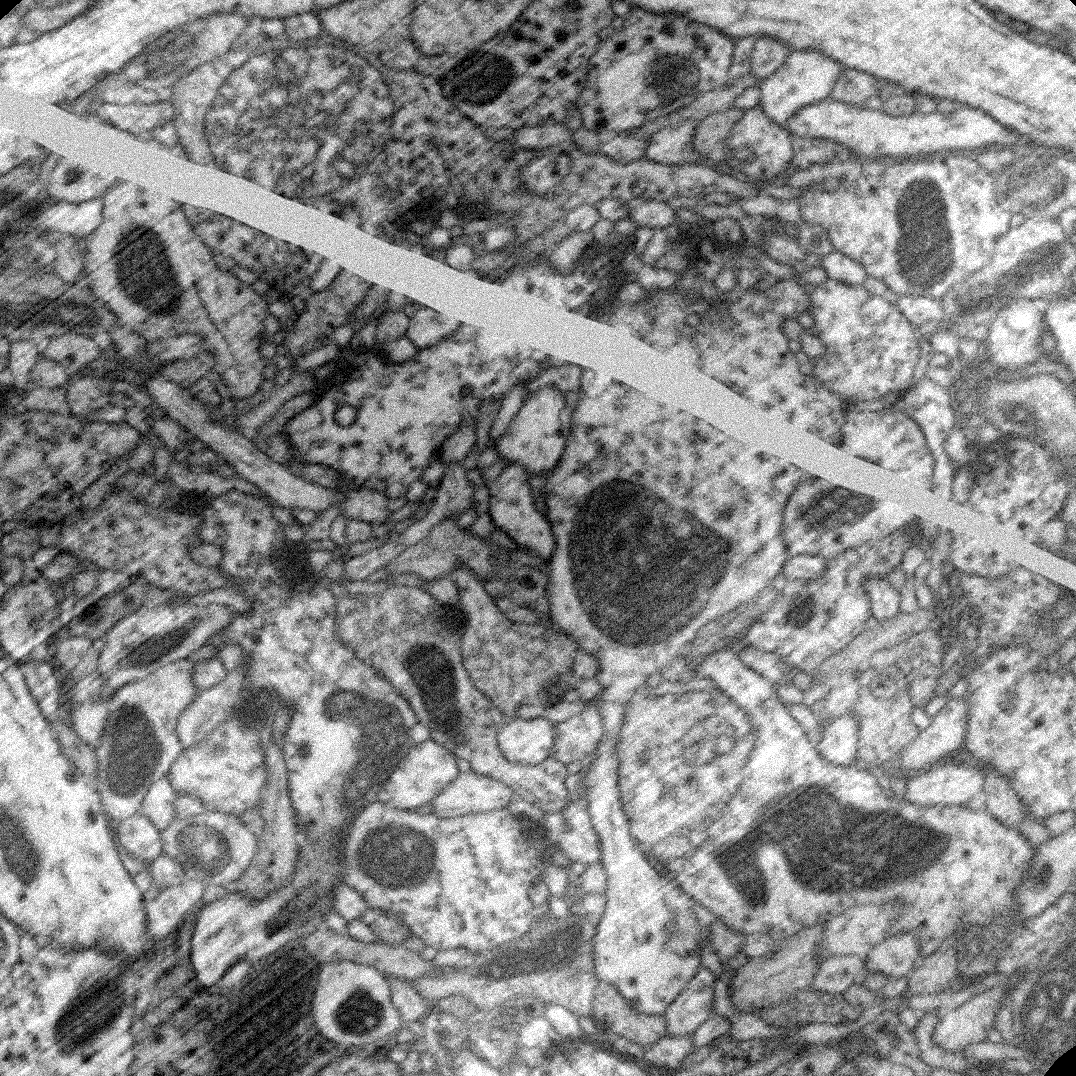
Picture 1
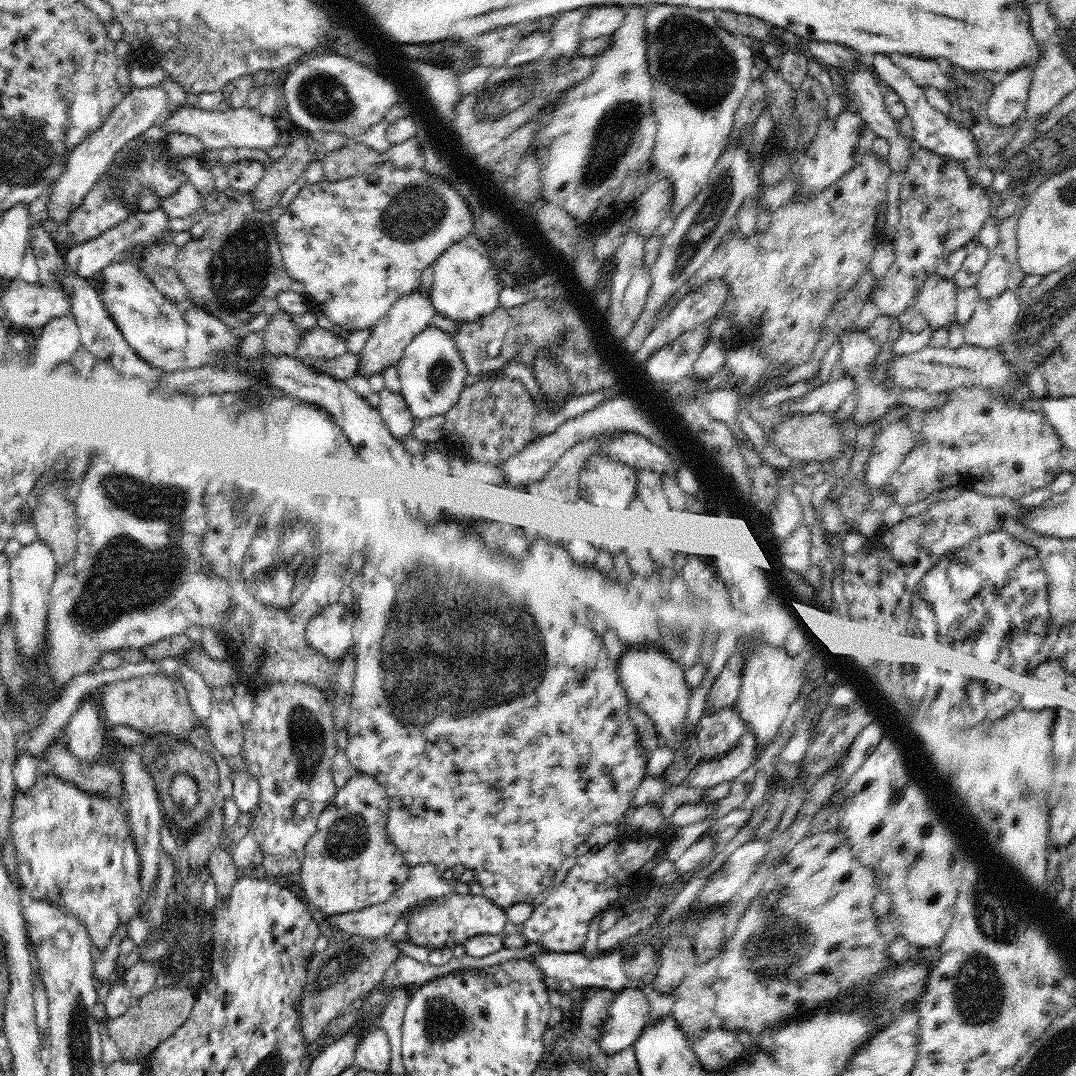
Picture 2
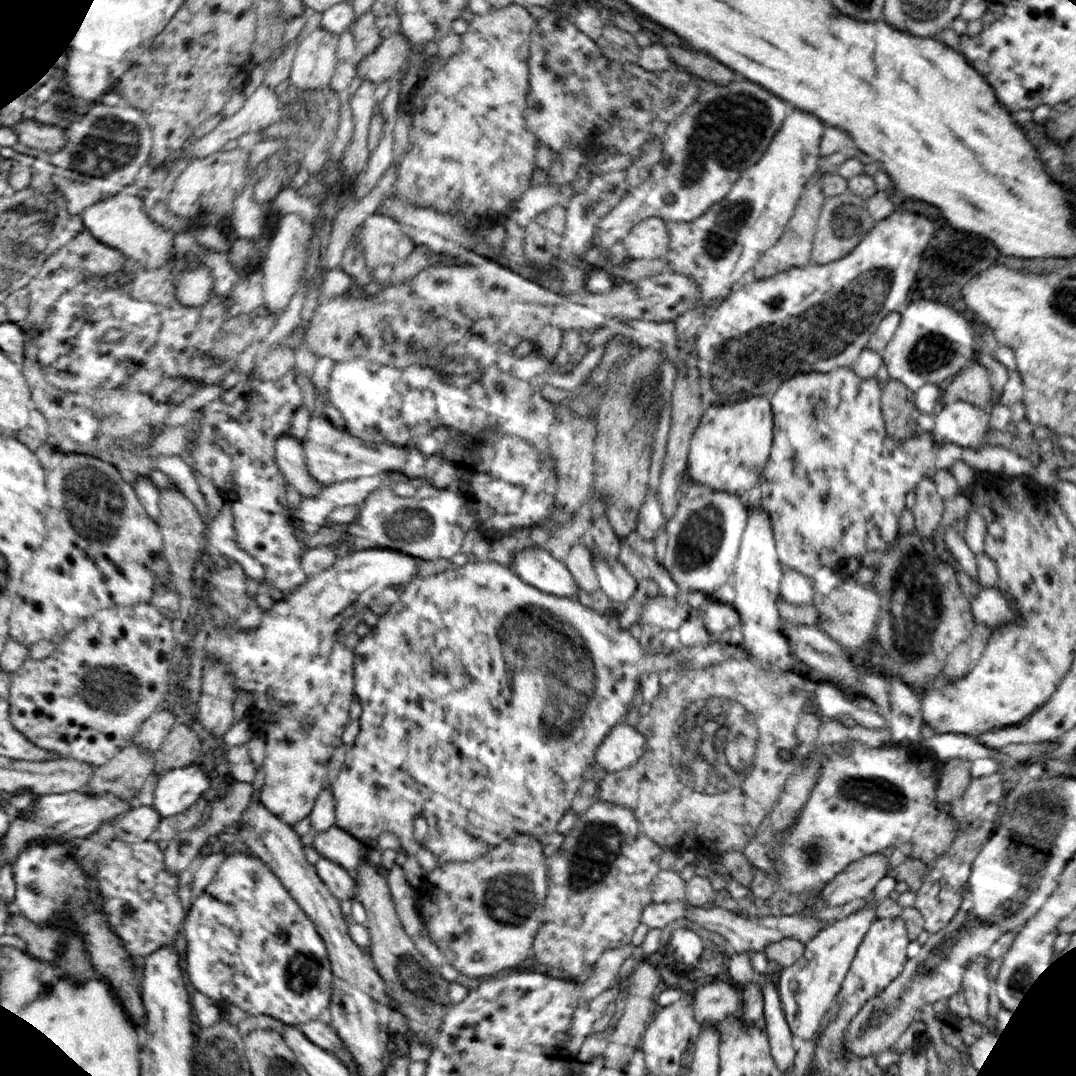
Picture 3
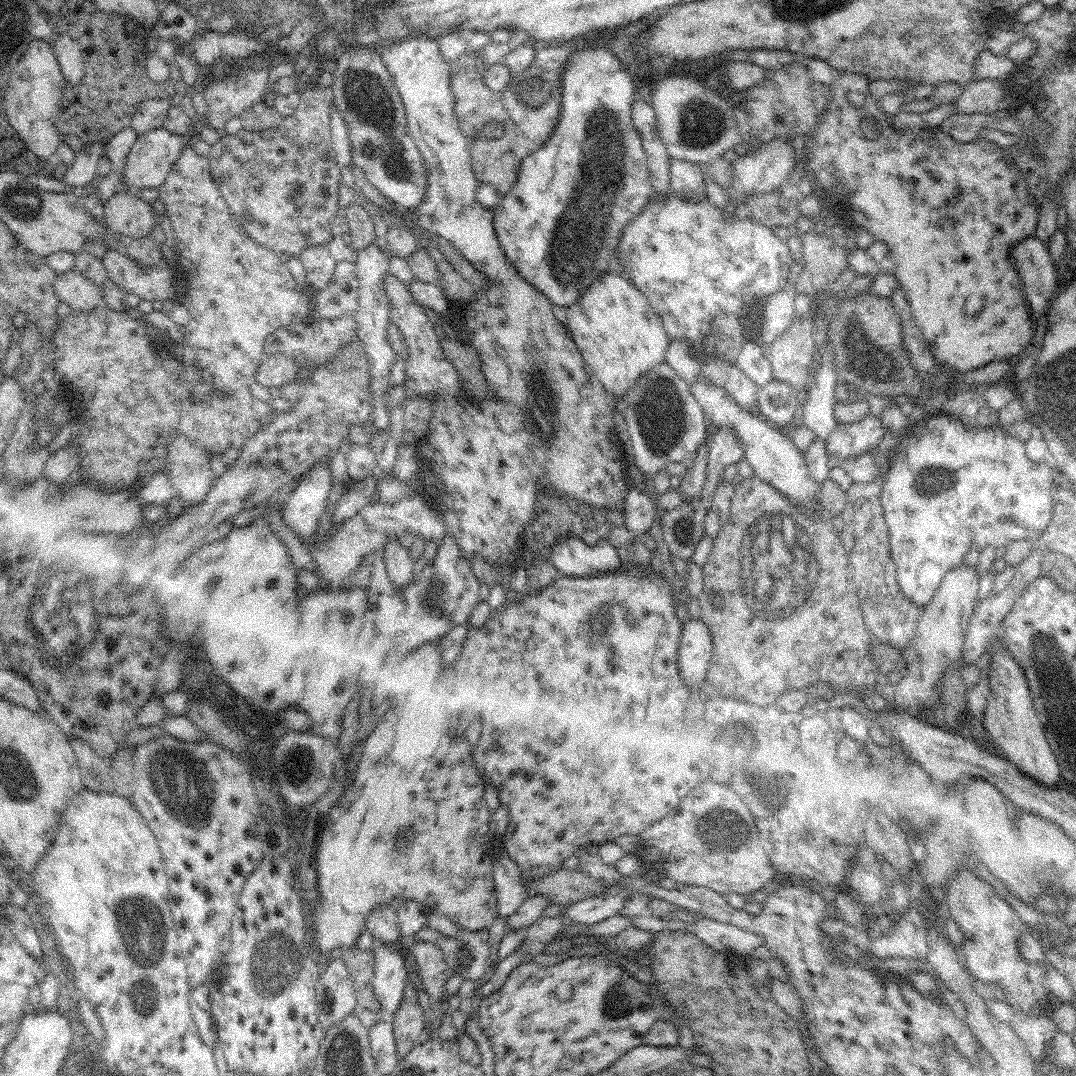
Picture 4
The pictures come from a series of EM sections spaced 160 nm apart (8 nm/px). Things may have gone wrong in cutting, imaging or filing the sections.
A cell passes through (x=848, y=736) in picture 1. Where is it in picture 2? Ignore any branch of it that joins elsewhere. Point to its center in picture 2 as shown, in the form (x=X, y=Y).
(x=199, y=697)

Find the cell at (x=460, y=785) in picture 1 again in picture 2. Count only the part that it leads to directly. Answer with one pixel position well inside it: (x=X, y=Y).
(x=409, y=315)

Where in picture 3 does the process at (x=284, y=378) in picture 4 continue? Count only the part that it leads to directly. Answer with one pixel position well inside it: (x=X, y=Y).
(x=384, y=244)

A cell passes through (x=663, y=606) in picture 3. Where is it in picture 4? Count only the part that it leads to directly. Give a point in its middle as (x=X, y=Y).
(x=692, y=482)

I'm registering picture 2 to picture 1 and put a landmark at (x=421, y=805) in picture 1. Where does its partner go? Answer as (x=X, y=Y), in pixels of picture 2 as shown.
(x=445, y=252)

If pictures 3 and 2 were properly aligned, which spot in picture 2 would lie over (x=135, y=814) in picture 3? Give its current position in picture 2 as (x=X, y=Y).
(x=641, y=1061)

